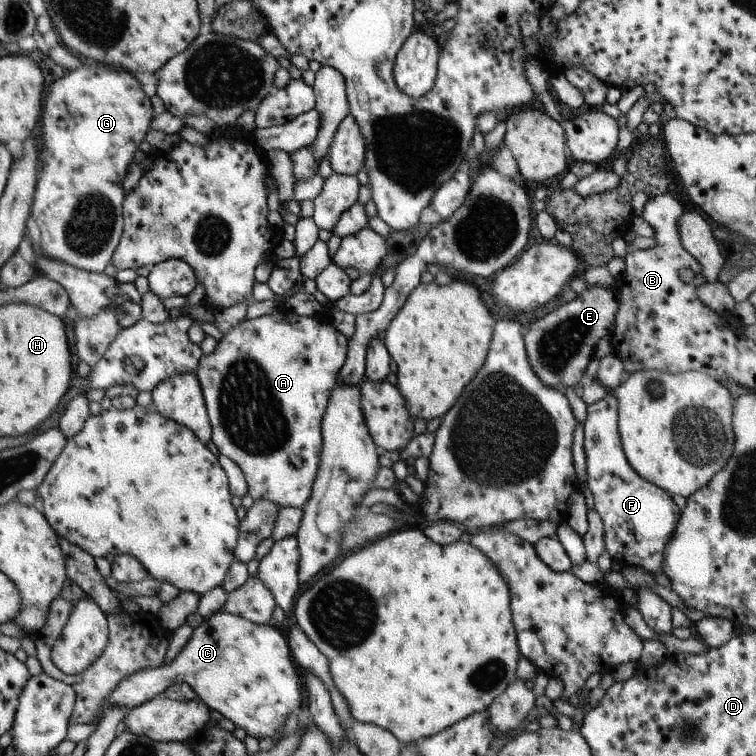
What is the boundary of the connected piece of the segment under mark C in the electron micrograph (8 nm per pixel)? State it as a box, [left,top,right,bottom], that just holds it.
[92,610,301,738]

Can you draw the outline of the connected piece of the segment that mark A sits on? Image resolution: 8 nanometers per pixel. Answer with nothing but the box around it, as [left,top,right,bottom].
[195,311,347,508]

